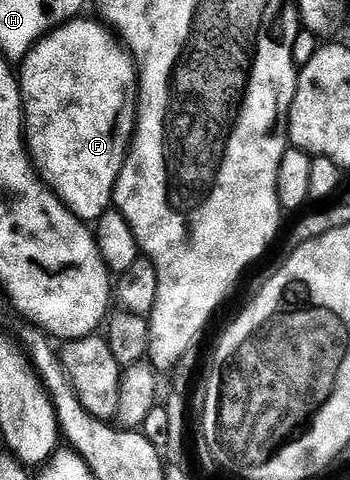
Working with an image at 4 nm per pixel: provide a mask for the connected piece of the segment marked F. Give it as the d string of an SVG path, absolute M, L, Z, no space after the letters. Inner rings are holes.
M73 18L53 28L44 39L35 44L19 65L18 79L20 81L20 97L24 103L24 138L28 145L28 154L32 158L32 165L36 168L40 179L51 188L52 193L77 218L85 222L95 222L100 219L103 212L107 212L113 207L112 195L116 189L116 180L120 176L125 158L128 157L128 150L132 147L132 137L136 134L138 100L134 95L134 89L138 84L138 69L135 60L132 59L132 53L99 19L96 19L97 21L84 19Z

